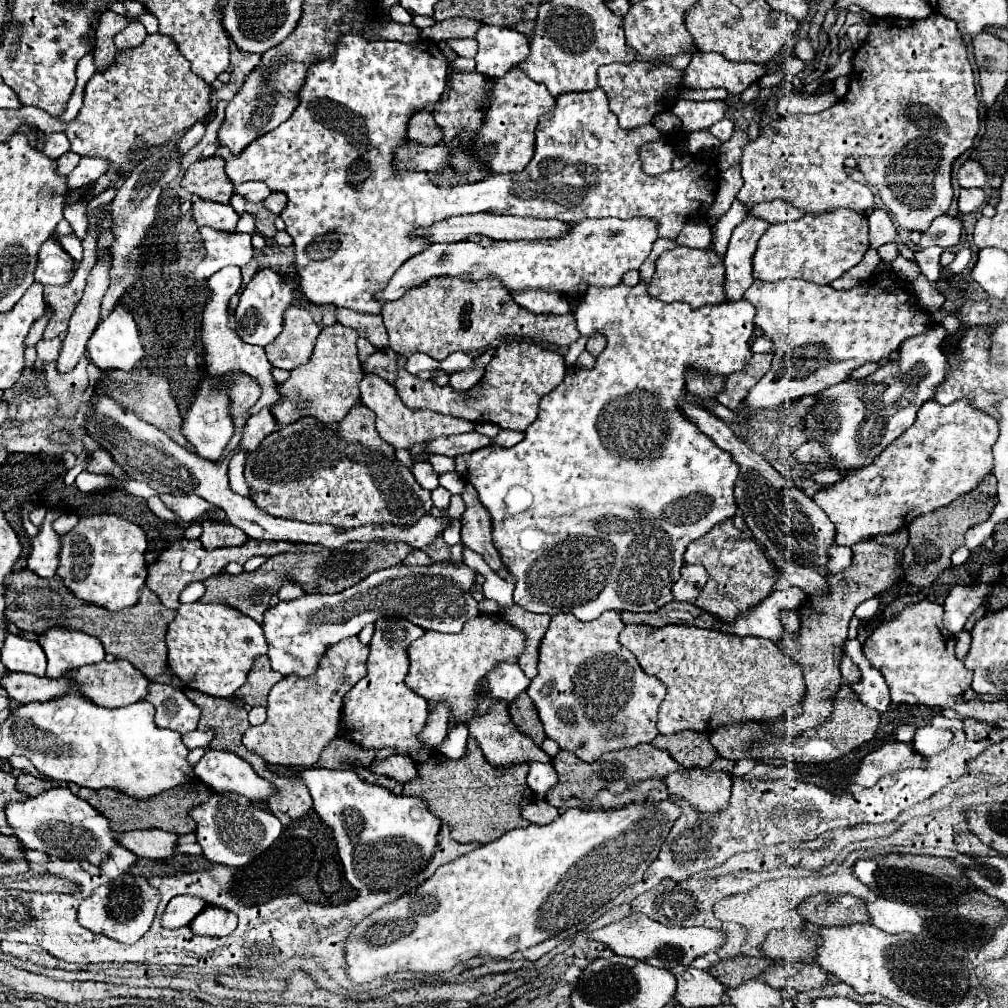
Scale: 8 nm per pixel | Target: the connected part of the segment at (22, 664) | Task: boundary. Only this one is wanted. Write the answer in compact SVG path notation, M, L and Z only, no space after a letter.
M9 633L3 649L1 649L1 663L9 671L21 673L43 673L45 677L45 653L37 641L23 639L19 635Z

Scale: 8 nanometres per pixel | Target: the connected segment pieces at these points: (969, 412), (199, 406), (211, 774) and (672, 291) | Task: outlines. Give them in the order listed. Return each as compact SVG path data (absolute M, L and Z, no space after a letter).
M929 399L925 405L921 405L917 421L897 441L893 441L893 445L889 445L877 457L877 461L873 461L873 465L867 465L865 469L859 469L857 473L851 473L841 481L817 491L813 495L813 501L827 513L829 521L835 525L835 541L839 545L851 547L861 539L899 531L907 527L915 517L945 507L953 499L975 489L979 481L993 469L991 447L995 445L997 437L999 437L997 421L975 409L965 399L955 401L947 407L939 405L935 399Z
M205 375L201 385L199 385L199 393L197 393L197 399L193 401L193 405L189 407L187 415L183 417L183 423L181 423L181 433L183 437L189 441L189 445L195 449L195 453L203 459L209 459L209 461L219 461L223 451L225 451L225 445L229 443L229 439L233 437L233 431L235 431L235 425L231 421L231 415L229 415L229 399L223 395L221 389L213 389L211 393L211 385L209 385L209 379L211 375Z
M207 749L193 769L195 775L215 791L233 791L251 801L265 801L275 793L269 781L261 779L247 761L229 751Z
M711 241L709 249L691 249L677 245L669 253L663 253L657 259L657 271L649 283L649 293L665 303L683 301L689 303L693 309L699 309L703 305L717 305L725 303L725 267L723 259L715 253L715 245Z

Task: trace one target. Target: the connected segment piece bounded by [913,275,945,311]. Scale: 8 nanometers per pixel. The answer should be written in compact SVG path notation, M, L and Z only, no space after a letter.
M919 275L919 277L913 281L913 285L915 285L915 295L917 295L919 303L921 303L927 311L933 311L935 307L943 305L945 297L943 297L939 291L933 289L931 281L929 281L925 275Z

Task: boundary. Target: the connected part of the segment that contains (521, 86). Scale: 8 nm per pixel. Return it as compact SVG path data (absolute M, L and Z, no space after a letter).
M511 69L505 77L495 79L491 95L493 101L485 111L485 123L473 141L473 153L479 159L485 157L489 161L491 173L521 171L533 157L537 121L543 113L555 107L555 97L545 89L545 85L531 81L521 69Z

